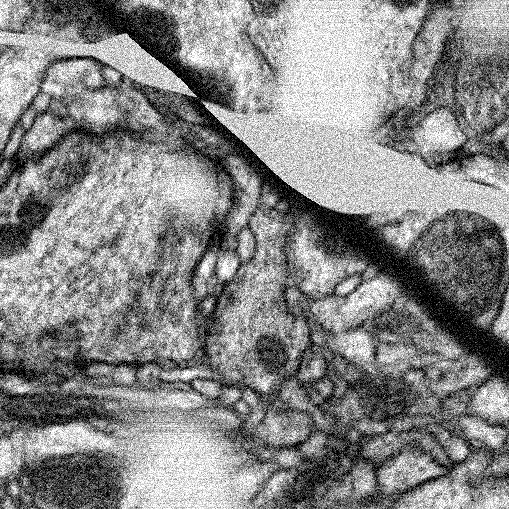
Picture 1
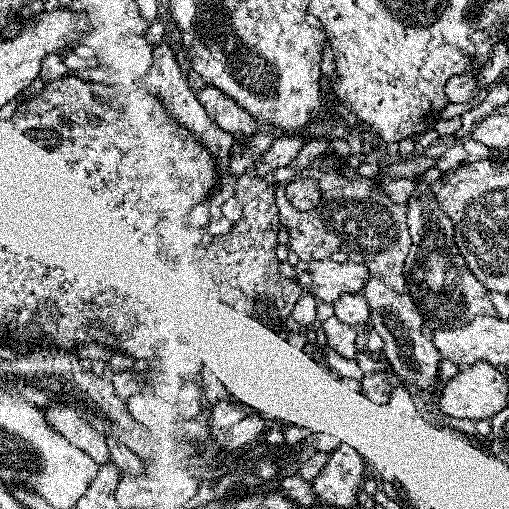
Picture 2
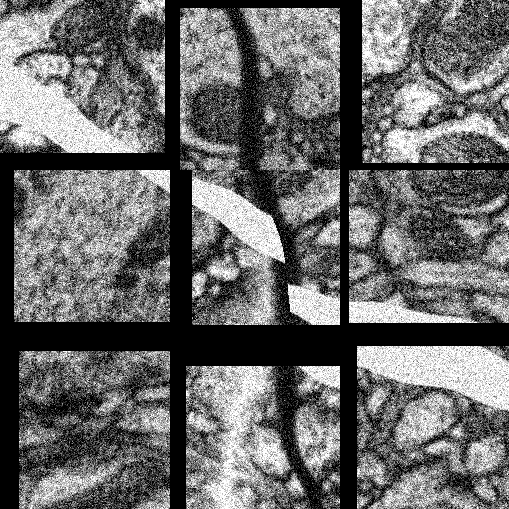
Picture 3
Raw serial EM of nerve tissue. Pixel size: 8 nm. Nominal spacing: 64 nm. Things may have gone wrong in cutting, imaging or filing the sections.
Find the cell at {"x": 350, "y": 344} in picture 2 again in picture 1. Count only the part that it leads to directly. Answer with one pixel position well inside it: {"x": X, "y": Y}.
{"x": 389, "y": 355}

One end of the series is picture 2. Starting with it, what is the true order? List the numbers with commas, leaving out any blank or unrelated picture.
2, 1, 3

